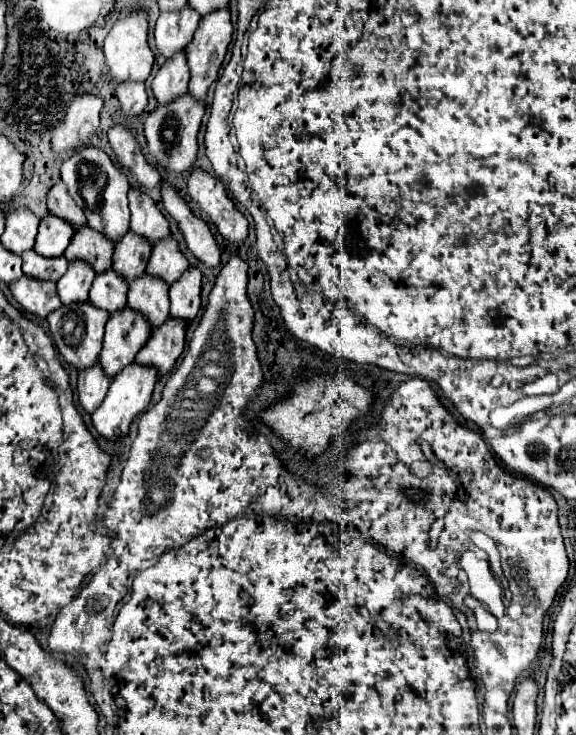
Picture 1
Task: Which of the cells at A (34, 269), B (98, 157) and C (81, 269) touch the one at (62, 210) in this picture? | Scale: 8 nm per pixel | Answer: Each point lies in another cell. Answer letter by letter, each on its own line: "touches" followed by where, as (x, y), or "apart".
A: apart
B: touches (74, 200)
C: apart

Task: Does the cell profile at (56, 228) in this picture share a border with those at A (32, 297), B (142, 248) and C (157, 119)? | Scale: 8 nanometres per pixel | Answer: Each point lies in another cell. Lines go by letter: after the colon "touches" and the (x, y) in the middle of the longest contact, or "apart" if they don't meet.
A: apart
B: apart
C: apart

